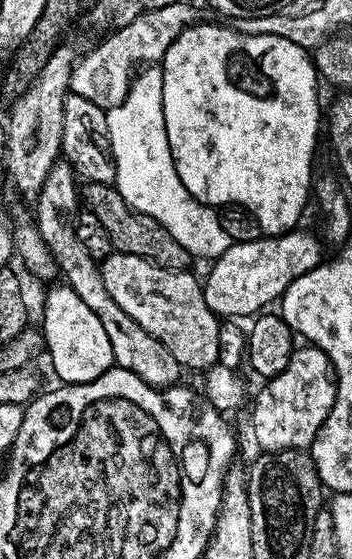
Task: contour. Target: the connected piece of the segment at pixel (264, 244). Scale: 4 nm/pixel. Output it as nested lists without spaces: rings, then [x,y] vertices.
[[[293,229],[284,235],[269,235],[254,241],[232,242],[211,264],[208,283],[203,284],[206,305],[218,317],[255,316],[277,302],[298,277],[322,262],[320,243],[308,231]]]

